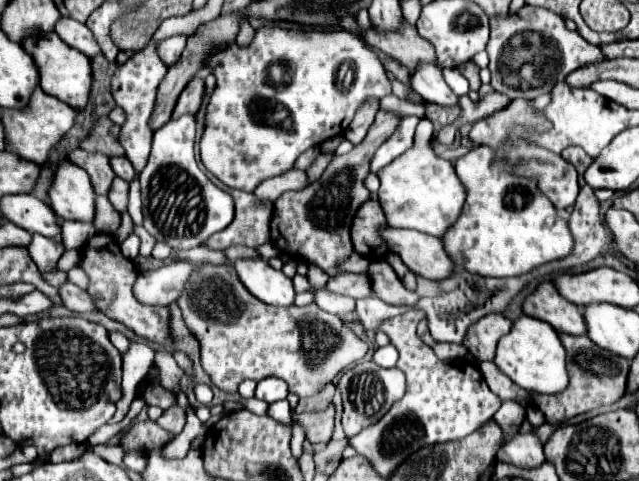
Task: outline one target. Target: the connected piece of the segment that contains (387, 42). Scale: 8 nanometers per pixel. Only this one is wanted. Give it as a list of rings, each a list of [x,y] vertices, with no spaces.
[[[406,22],[402,24],[402,30],[398,30],[396,34],[374,34],[374,30],[370,28],[366,32],[364,40],[368,40],[368,44],[372,48],[378,48],[380,52],[384,52],[390,58],[398,60],[400,64],[404,64],[410,72],[414,72],[416,66],[420,66],[424,62],[442,68],[436,60],[434,46],[428,40],[424,40],[422,36],[418,36],[416,28]]]

